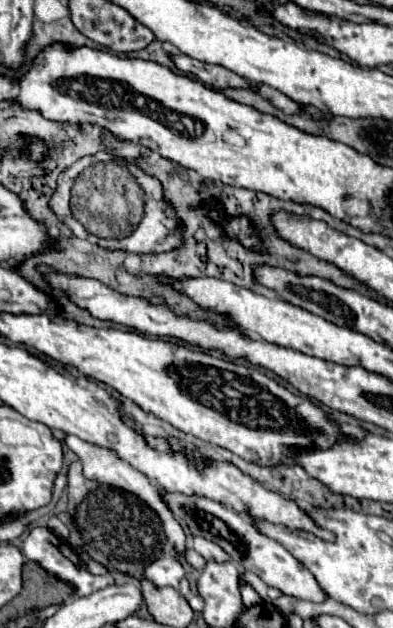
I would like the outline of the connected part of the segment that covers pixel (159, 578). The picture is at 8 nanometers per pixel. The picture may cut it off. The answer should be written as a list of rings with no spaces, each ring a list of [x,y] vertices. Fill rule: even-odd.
[[[163,557],[153,561],[145,573],[147,573],[147,579],[151,579],[157,587],[169,585],[175,589],[179,589],[179,581],[185,577],[185,569],[181,561],[175,557]]]

